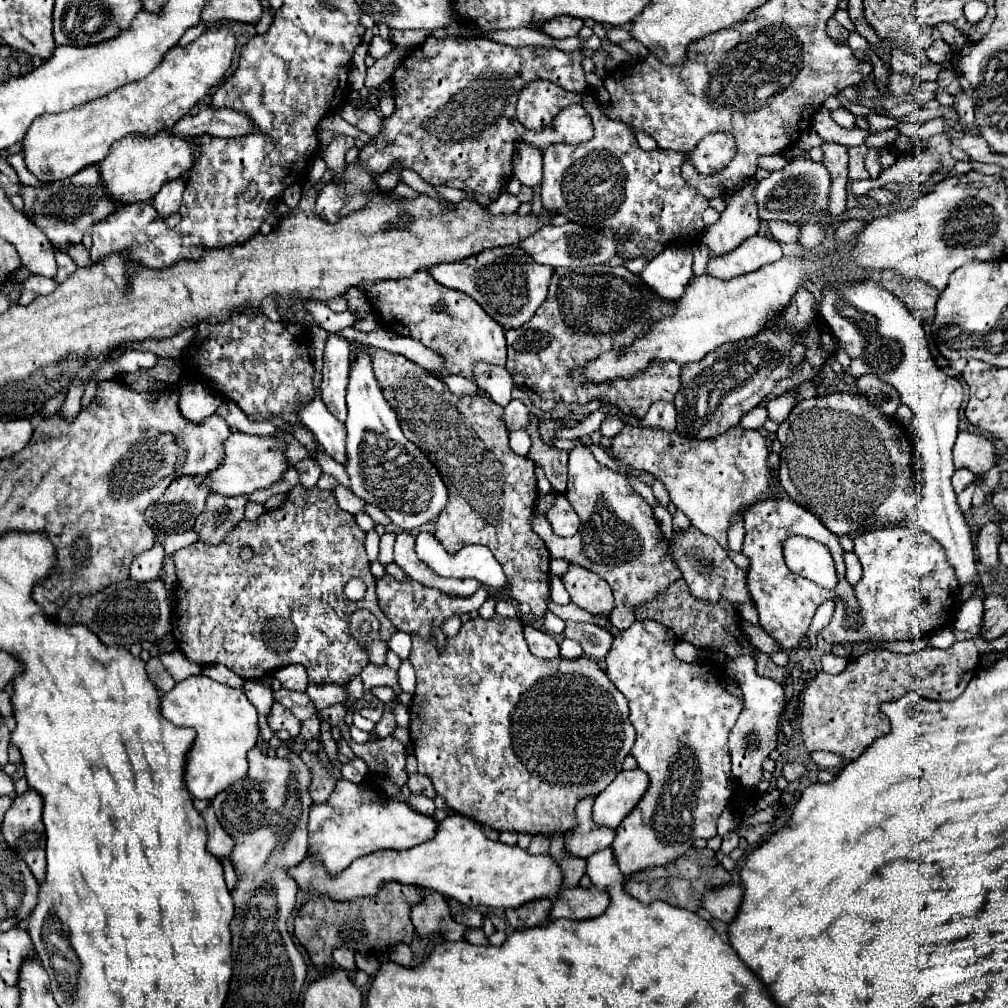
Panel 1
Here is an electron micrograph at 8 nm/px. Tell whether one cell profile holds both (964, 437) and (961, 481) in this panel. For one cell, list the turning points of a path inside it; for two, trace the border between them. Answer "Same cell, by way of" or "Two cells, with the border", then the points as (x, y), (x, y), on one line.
Two cells, with the border (956, 469), (966, 468), (967, 470), (971, 470), (973, 474), (976, 474), (976, 477)

